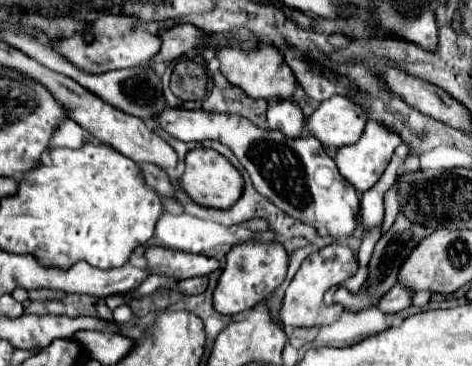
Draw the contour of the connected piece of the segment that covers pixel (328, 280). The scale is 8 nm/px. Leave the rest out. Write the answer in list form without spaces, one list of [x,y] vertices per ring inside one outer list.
[[[331,243],[315,253],[311,253],[299,271],[295,273],[293,281],[289,283],[283,299],[283,307],[279,313],[279,321],[285,327],[315,327],[315,325],[327,325],[331,323],[331,311],[323,303],[323,295],[333,285],[341,285],[345,279],[353,277],[357,273],[357,259],[353,251],[347,245]]]

